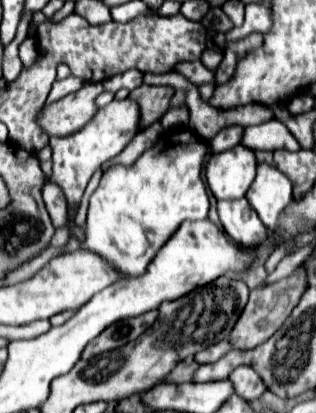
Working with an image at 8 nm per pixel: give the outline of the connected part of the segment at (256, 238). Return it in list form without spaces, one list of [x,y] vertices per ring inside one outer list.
[[[220,200],[216,208],[224,230],[232,240],[248,246],[256,246],[266,240],[268,230],[260,224],[256,212],[252,212],[248,200]]]

